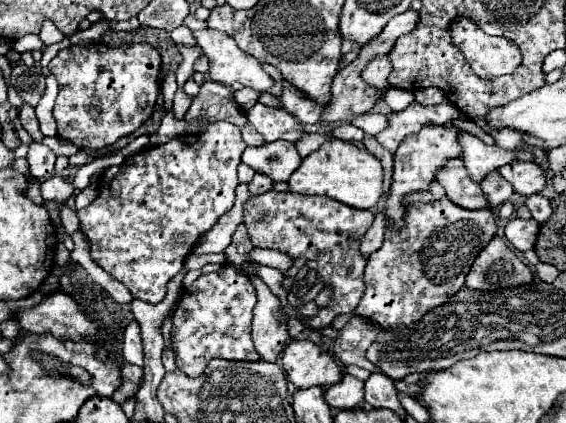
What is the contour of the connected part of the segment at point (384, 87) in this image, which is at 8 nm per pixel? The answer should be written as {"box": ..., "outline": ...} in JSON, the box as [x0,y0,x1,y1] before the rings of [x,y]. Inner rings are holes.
{"box":[362,56,392,100],"outline":[[[380,56],[380,58],[372,60],[372,62],[362,70],[362,80],[364,80],[368,86],[374,86],[374,88],[380,92],[380,98],[384,100],[386,92],[390,90],[390,84],[388,84],[390,72],[392,72],[392,64],[390,64],[388,56]]]}

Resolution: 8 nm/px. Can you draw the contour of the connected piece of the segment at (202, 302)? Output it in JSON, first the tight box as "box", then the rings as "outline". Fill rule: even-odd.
{"box":[172,264,260,378],"outline":[[[224,264],[218,272],[202,274],[178,300],[172,312],[172,340],[176,346],[176,366],[196,378],[204,372],[210,358],[226,360],[260,360],[258,352],[248,352],[252,308],[256,304],[256,290],[250,278],[236,268]]]}

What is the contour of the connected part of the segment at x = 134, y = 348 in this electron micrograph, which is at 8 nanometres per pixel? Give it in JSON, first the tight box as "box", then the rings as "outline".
{"box":[122,320,144,366],"outline":[[[132,320],[132,322],[126,326],[126,330],[124,330],[124,348],[122,348],[122,356],[124,356],[126,362],[142,366],[144,352],[142,352],[140,326],[138,326],[136,320]]]}

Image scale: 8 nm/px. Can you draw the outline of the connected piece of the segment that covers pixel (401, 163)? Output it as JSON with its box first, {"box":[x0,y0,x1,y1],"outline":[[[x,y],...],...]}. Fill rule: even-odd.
{"box":[386,126,462,220],"outline":[[[426,126],[418,134],[408,136],[394,154],[394,176],[392,176],[392,192],[386,202],[386,218],[400,220],[404,216],[406,204],[402,204],[404,194],[416,190],[428,190],[428,184],[434,180],[438,168],[446,164],[448,158],[462,156],[462,150],[456,142],[460,128],[456,126]]]}

